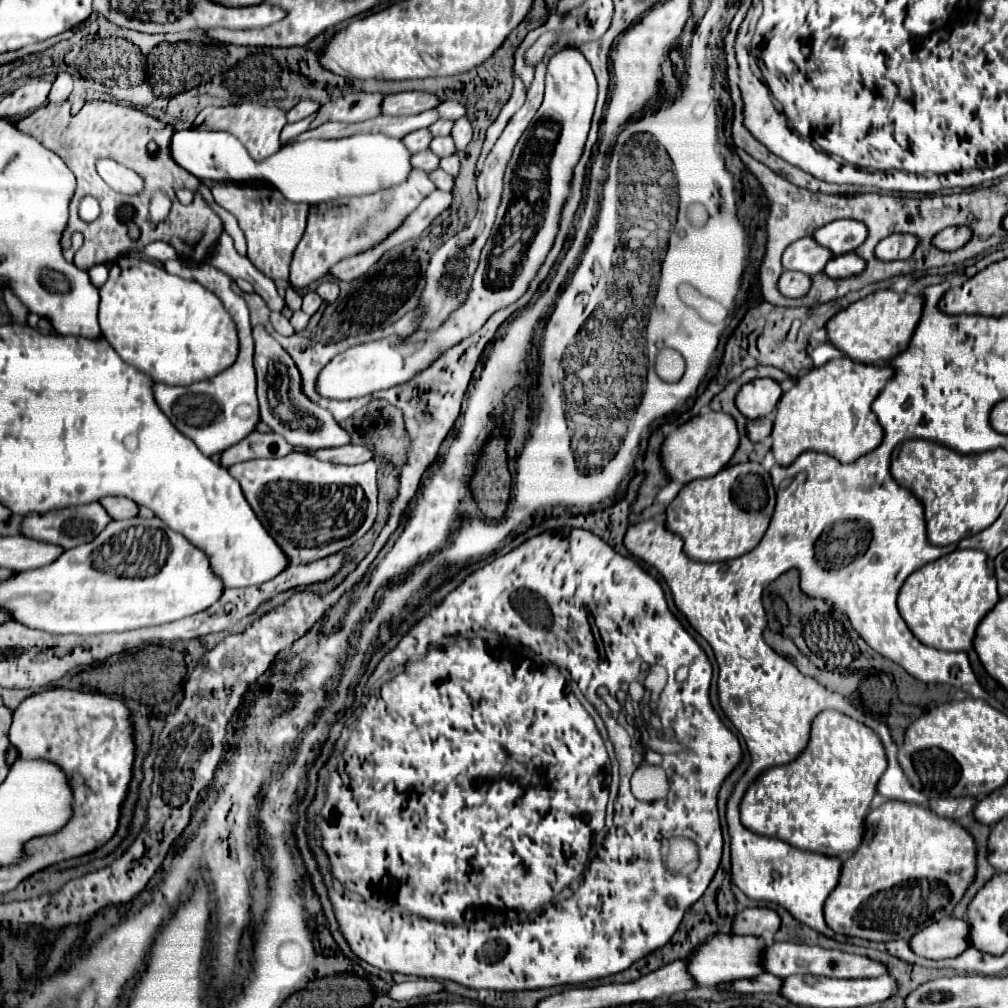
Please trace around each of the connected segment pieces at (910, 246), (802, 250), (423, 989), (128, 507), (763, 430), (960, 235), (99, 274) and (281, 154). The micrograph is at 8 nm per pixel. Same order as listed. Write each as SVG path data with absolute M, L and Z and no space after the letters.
M890 234L884 240L880 240L874 248L874 256L882 262L894 262L894 260L908 260L916 248L916 238L908 234Z
M808 236L796 240L794 244L790 244L790 248L786 248L786 252L782 254L782 268L816 276L822 272L822 268L832 256L834 254L830 250L814 244L812 236Z
M410 980L402 984L394 984L386 990L386 996L398 1002L410 1002L420 1000L428 994L436 994L442 990L442 984L438 980Z
M106 496L100 500L102 508L106 508L106 512L114 518L114 520L124 520L124 518L134 518L138 514L138 506L128 500L128 498L114 498L114 496Z
M768 414L764 418L756 418L756 420L748 420L748 424L746 424L748 438L752 442L760 442L762 438L766 438L770 434L772 422L774 422L774 414Z
M954 226L954 228L944 228L932 238L932 246L938 250L958 250L970 240L972 232L966 226Z
M98 264L98 266L90 268L88 272L90 272L90 282L94 286L102 286L106 282L106 278L108 278L108 266L106 264L102 264L102 266Z
M180 130L170 140L170 156L178 166L188 170L200 180L214 182L244 182L266 180L292 202L320 204L342 196L366 196L382 188L396 186L406 180L410 166L410 152L398 138L384 134L356 134L340 140L304 140L290 146L282 146L266 160L252 160L248 150L230 132L208 130Z

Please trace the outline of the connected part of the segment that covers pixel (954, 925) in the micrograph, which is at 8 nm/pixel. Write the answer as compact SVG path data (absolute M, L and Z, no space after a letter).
M956 918L934 922L910 938L910 950L922 958L940 960L962 954L968 944L968 924Z

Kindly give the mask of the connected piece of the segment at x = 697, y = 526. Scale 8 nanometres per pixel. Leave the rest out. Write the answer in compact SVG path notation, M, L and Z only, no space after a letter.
M758 462L726 466L710 478L686 484L666 506L666 530L684 540L684 552L698 562L732 560L750 552L762 540L772 512L774 488L770 474Z

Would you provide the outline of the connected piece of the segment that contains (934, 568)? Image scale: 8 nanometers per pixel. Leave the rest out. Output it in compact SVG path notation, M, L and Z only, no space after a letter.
M954 550L922 568L918 568L916 572L912 572L906 582L900 588L898 594L898 610L900 616L904 618L904 622L908 624L908 628L912 630L912 634L926 646L938 648L938 650L970 650L972 648L972 640L976 634L976 628L980 624L980 620L986 616L986 612L990 612L996 602L1000 600L998 592L996 592L996 580L994 580L994 562L992 558L982 552L982 550Z

